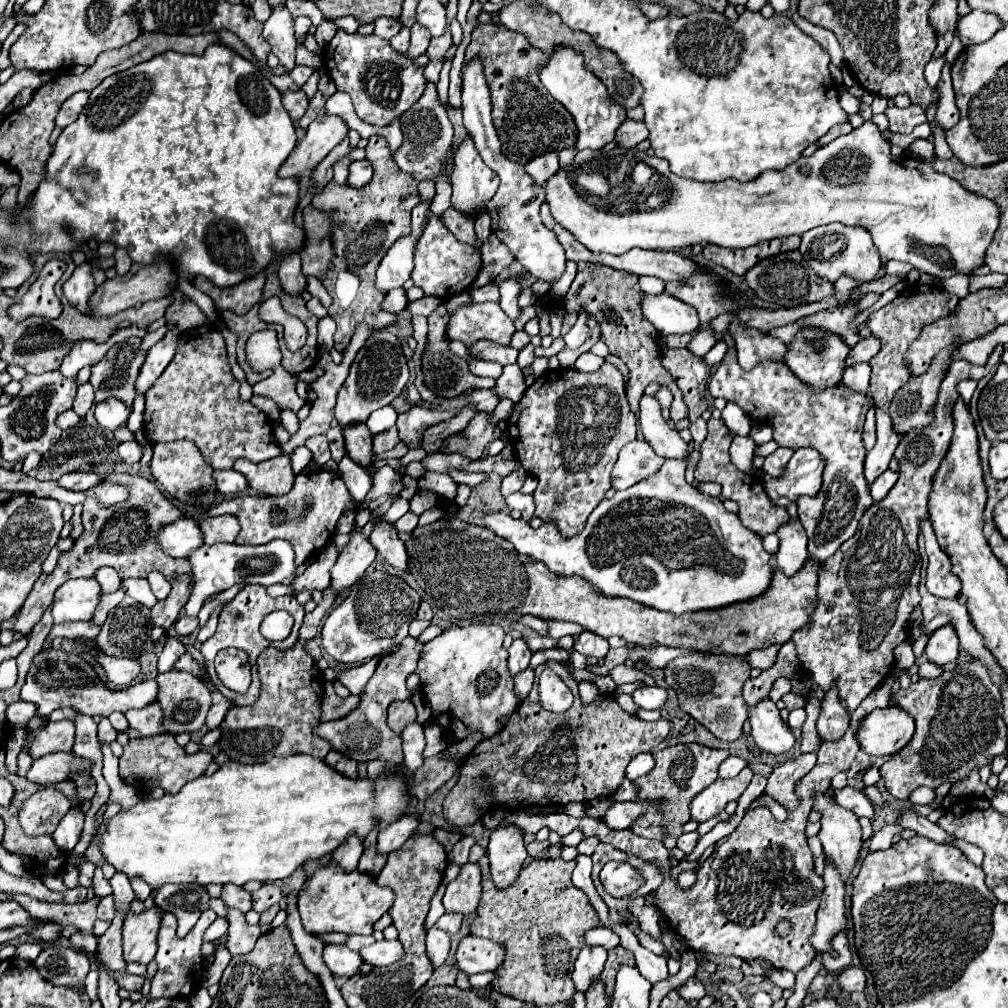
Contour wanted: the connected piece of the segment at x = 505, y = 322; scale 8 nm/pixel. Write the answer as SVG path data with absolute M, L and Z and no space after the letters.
M498 302L468 304L458 308L448 324L448 338L460 340L468 348L468 356L478 360L470 348L478 340L492 340L496 344L508 346L512 334L516 332L512 320L502 312Z

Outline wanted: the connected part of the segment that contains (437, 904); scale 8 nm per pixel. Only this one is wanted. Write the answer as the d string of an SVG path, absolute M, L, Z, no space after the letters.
M444 882L438 886L436 894L432 896L432 908L430 908L428 918L426 918L426 930L430 930L430 928L436 924L436 920L444 914L444 908L442 908L442 896L444 896Z

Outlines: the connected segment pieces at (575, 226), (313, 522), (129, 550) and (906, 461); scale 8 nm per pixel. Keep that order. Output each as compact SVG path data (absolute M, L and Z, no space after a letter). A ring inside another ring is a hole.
M868 120L862 128L852 130L850 134L836 138L836 140L830 142L828 146L818 148L812 156L808 156L808 158L802 156L800 160L796 160L792 166L788 166L788 168L784 168L784 170L766 170L766 172L762 172L756 180L746 182L746 184L742 184L742 182L738 182L738 180L732 180L732 178L730 178L730 180L722 180L722 182L698 182L698 180L680 178L680 176L676 176L676 174L672 174L672 172L668 170L666 160L656 158L656 156L646 158L646 162L650 164L650 168L652 168L654 172L658 172L660 176L666 176L668 188L672 188L672 200L666 198L658 208L654 208L654 210L642 210L642 212L624 212L624 214L618 214L618 212L602 212L602 208L590 206L590 204L594 204L594 202L588 202L588 200L592 200L592 198L588 198L588 194L584 194L586 190L582 190L582 188L576 184L576 178L578 178L578 174L584 174L586 170L592 168L592 160L600 160L600 150L598 150L598 152L594 152L594 150L582 150L582 152L578 152L576 158L574 158L570 164L566 164L566 166L568 166L568 172L566 172L566 166L562 166L560 172L556 172L554 176L550 176L550 178L546 180L544 190L546 190L546 204L550 206L550 212L552 212L554 220L556 220L562 228L566 228L568 232L572 232L574 238L576 238L580 244L584 244L584 246L586 246L590 252L594 252L594 254L606 252L606 254L620 256L620 254L624 254L624 252L628 252L628 250L632 250L632 248L676 250L676 248L684 248L684 246L692 246L692 244L700 244L700 242L710 242L710 244L726 246L726 248L748 248L748 246L754 246L754 244L764 242L764 240L772 240L772 238L780 238L780 236L792 236L792 234L804 234L804 232L808 232L808 230L812 230L812 228L816 228L816 226L824 226L824 224L832 224L832 222L842 222L842 224L846 224L846 226L864 226L864 228L868 228L870 234L872 234L872 238L874 238L874 244L880 248L880 256L882 256L882 258L900 260L900 262L910 262L918 272L926 272L926 274L930 274L930 276L936 276L936 278L946 280L946 278L950 278L950 276L954 276L954 274L972 274L976 268L980 268L980 266L984 264L984 252L986 252L986 248L992 244L992 238L994 238L994 232L996 232L998 220L1000 220L998 206L996 206L992 200L986 200L986 198L982 198L982 196L978 196L978 194L972 194L972 192L964 190L954 178L950 178L950 176L946 176L946 174L938 174L928 162L916 160L916 158L912 158L912 156L908 156L908 158L906 158L906 156L894 158L894 156L890 154L890 142L886 142L886 140L880 136L878 126L876 126L874 122L870 122L870 120Z
M384 466L374 474L374 488L368 492L366 500L362 504L358 504L350 496L344 480L336 472L318 470L312 474L298 474L294 488L286 496L274 498L274 496L242 494L242 496L234 496L230 500L220 502L218 506L210 508L206 514L192 512L190 518L232 514L240 522L240 532L236 536L236 544L258 546L258 544L268 544L270 540L276 540L276 538L288 540L294 548L294 554L296 554L294 564L300 566L308 556L318 554L322 550L322 546L326 546L328 540L332 540L334 530L336 530L336 522L344 510L348 510L348 508L370 508L370 504L374 504L374 500L390 496L390 494L400 494L402 490L404 490L402 476L396 476L392 468ZM306 498L312 498L312 506L308 510L306 510Z
M110 474L104 478L104 482L112 482L112 480L130 486L130 500L126 504L118 504L108 510L98 508L98 504L92 498L86 500L84 512L82 512L82 522L84 522L82 538L76 540L76 546L70 552L62 552L58 566L52 574L48 574L48 576L42 574L36 580L30 596L26 598L22 610L16 616L16 622L12 624L14 632L28 634L34 628L34 624L37 624L43 616L44 610L52 604L54 593L60 584L64 584L68 578L90 578L102 566L116 568L120 578L146 578L148 572L152 572L152 570L162 572L164 578L172 584L172 590L164 602L158 602L152 608L152 626L168 630L178 620L178 616L190 596L190 588L192 588L190 564L186 558L166 556L154 544L154 538L156 538L156 532L160 526L174 522L182 514L170 500L164 498L164 494L154 486L154 482L150 482L146 478L132 476L132 474Z
M998 344L994 348L994 352L990 354L990 358L984 366L974 366L968 360L952 362L950 372L940 386L938 404L934 410L934 414L936 414L934 422L922 430L912 430L906 436L902 436L902 440L896 448L894 458L900 464L898 482L894 484L894 488L882 502L872 504L864 512L864 516L858 524L858 532L850 540L846 540L846 544L842 544L842 548L838 548L838 552L834 556L830 556L826 562L822 562L822 568L818 572L818 606L810 616L810 624L806 624L806 628L800 628L798 632L794 632L792 642L796 644L802 668L810 670L812 680L824 692L836 682L840 698L846 700L846 706L850 712L854 712L860 706L860 702L874 688L878 688L878 684L882 684L882 680L886 680L886 676L894 668L894 654L892 654L894 648L910 638L908 620L910 620L910 614L914 612L914 608L920 604L920 592L918 592L920 568L922 568L920 554L918 554L920 520L928 518L926 502L928 502L928 494L932 488L932 476L938 470L938 466L950 446L950 438L952 438L952 430L954 430L952 406L958 398L956 384L964 378L980 380L982 376L986 376L1000 362L1000 352L1002 352L1002 344Z

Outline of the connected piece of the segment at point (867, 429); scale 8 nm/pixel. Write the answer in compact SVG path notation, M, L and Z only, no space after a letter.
M870 408L864 424L864 448L872 450L874 444L876 444L876 420L874 420L874 408Z

